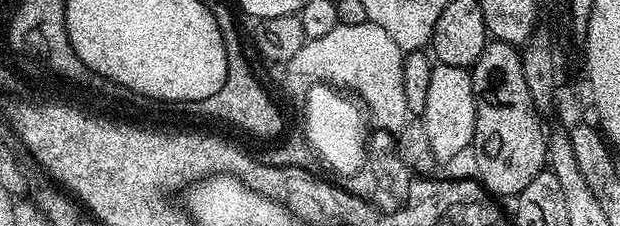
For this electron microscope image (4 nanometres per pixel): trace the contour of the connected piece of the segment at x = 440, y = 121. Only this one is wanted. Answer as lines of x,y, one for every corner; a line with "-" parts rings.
434,65
431,84
427,87
427,108
423,123
430,152
438,163
449,162
472,147
476,115
477,101
473,95
472,73
463,66

